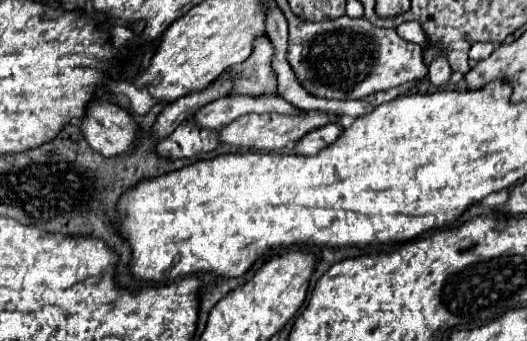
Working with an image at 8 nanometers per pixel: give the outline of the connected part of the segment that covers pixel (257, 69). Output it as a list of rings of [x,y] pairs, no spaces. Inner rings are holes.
[[[260,37],[254,43],[254,51],[248,61],[232,67],[234,91],[238,95],[264,95],[276,93],[276,77],[272,73],[270,59],[274,55],[272,43],[268,37]]]

